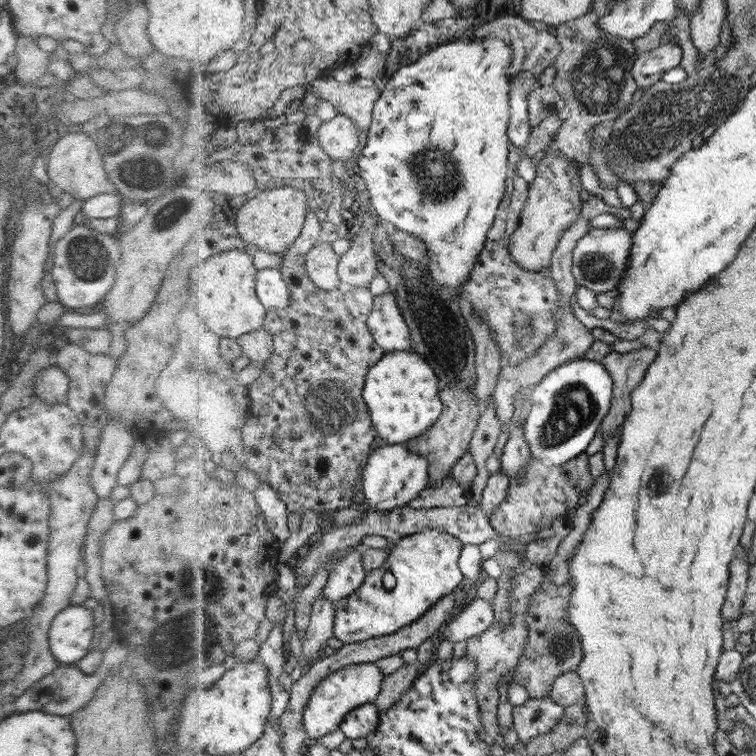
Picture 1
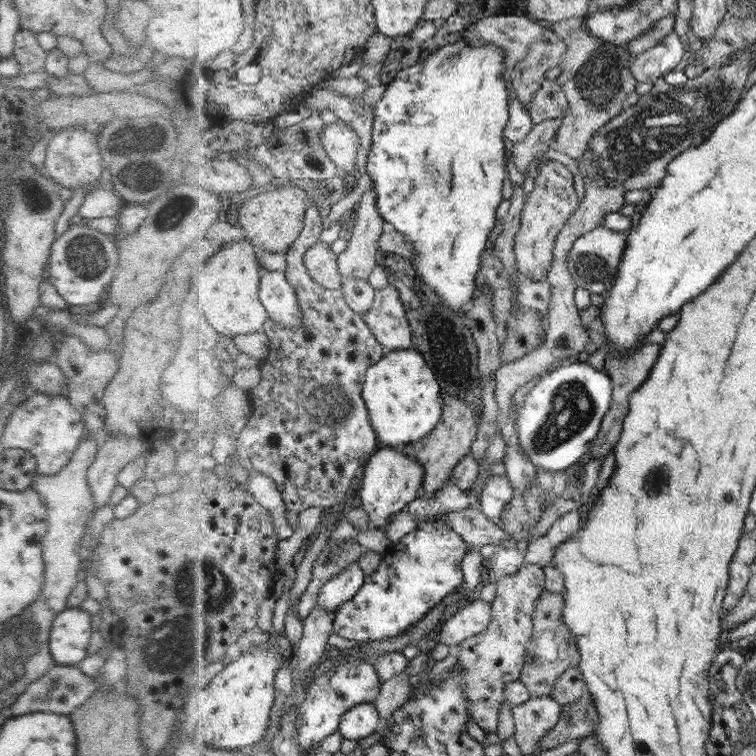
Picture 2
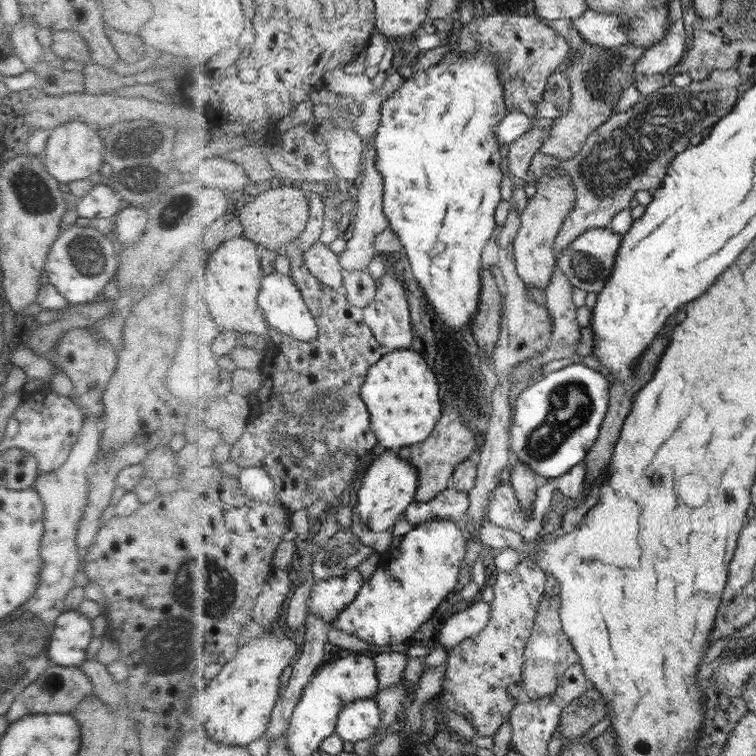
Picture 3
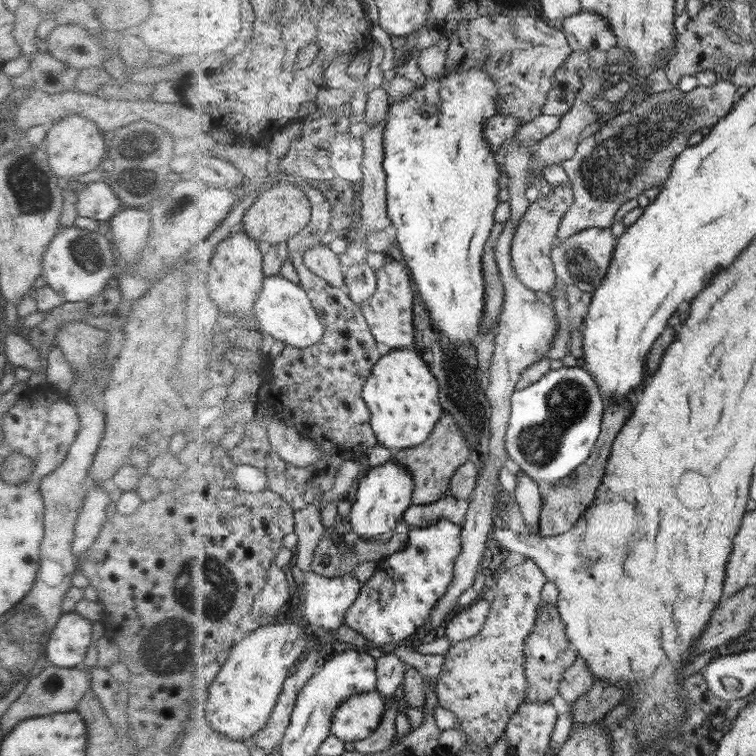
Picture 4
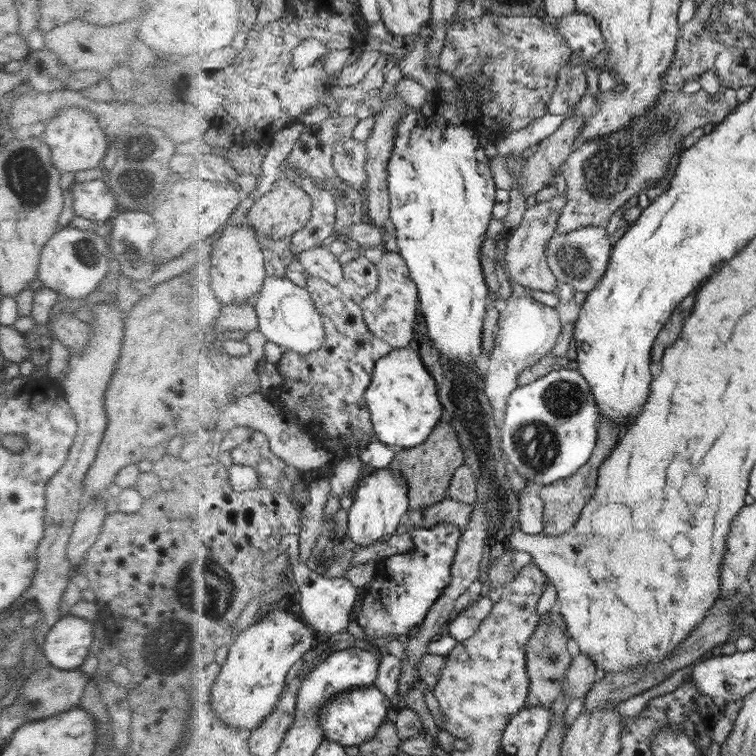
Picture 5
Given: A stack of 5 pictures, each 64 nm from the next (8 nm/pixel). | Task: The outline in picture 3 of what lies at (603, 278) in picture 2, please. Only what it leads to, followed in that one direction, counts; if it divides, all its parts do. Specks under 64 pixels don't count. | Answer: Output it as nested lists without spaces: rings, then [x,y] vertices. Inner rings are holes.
[[[594,228],[574,239],[569,249],[556,254],[556,265],[576,288],[598,293],[607,285],[613,274],[618,249],[621,249],[622,235],[609,228]]]

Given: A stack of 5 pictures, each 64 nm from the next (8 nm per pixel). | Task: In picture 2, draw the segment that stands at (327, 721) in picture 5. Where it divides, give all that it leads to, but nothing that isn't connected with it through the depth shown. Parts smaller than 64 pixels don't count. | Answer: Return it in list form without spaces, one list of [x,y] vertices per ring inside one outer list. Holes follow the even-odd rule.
[[[366,702],[346,713],[342,719],[340,732],[346,739],[359,741],[372,736],[383,725],[384,720],[376,702]]]

